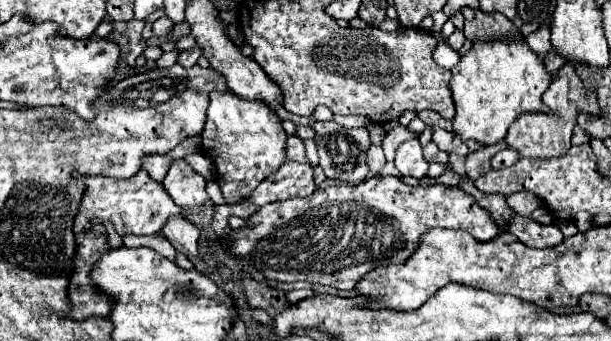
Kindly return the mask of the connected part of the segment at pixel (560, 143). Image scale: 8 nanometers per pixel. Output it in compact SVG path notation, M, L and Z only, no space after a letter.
M565 63L555 75L547 93L543 95L545 105L551 107L551 113L523 113L523 117L519 117L517 123L513 123L505 137L507 147L517 151L519 157L527 159L553 159L565 155L565 151L571 147L571 133L577 125L577 115L583 111L583 105L587 105L587 95L589 91L583 87L573 65Z

